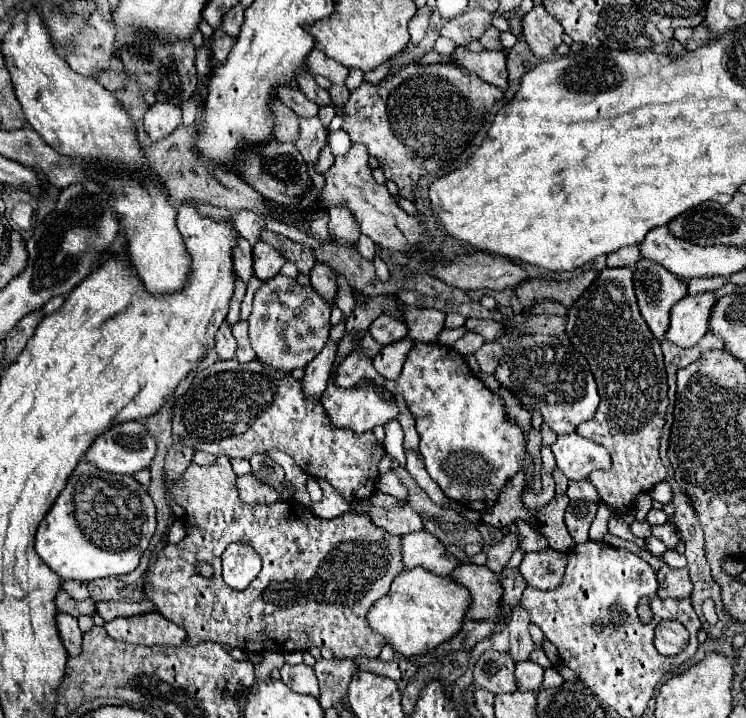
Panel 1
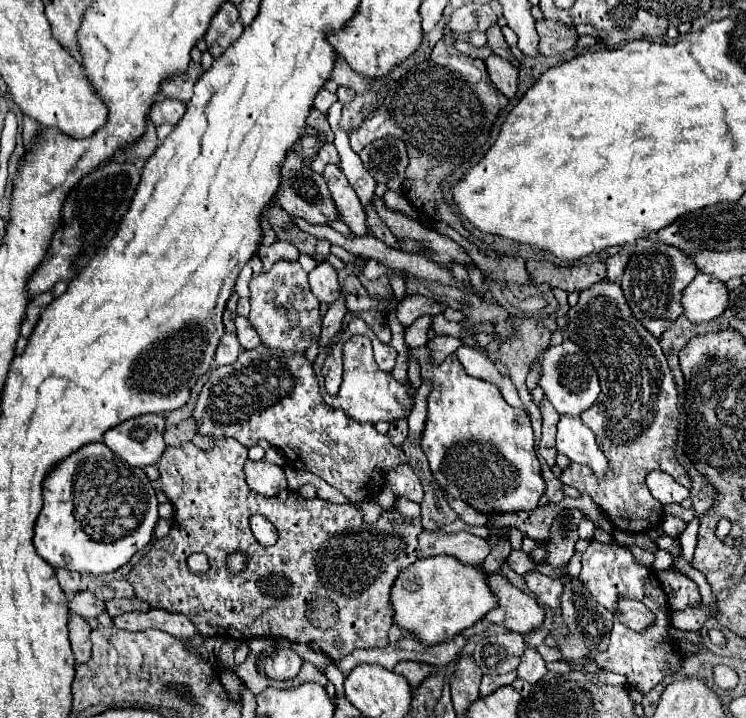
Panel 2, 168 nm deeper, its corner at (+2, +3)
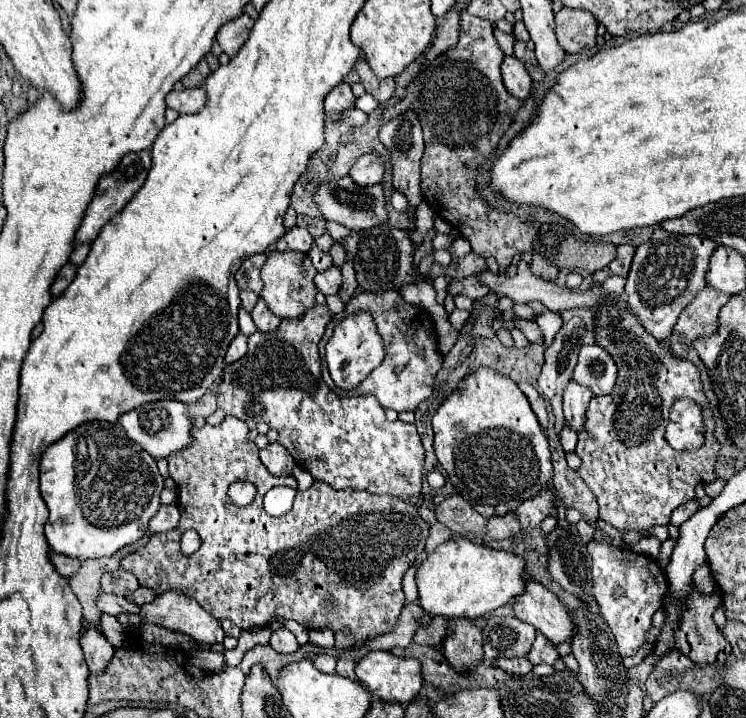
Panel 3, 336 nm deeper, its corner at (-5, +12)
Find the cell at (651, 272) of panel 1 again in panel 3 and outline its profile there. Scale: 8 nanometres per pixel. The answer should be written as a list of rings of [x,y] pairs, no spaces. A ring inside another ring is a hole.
[[[656,228],[652,238],[636,248],[626,282],[628,306],[646,328],[646,332],[652,334],[658,342],[670,338],[680,312],[706,286],[706,272],[716,246],[718,244],[714,240],[704,236],[670,234],[662,228]]]

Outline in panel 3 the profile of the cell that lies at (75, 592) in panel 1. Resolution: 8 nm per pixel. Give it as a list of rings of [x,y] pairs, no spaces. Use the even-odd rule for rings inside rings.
[[[50,550],[50,560],[52,560],[54,568],[58,570],[58,574],[62,574],[64,578],[76,574],[78,568],[80,568],[80,560],[70,558],[70,556],[64,556],[64,554],[56,554],[56,552],[52,552],[52,550]]]

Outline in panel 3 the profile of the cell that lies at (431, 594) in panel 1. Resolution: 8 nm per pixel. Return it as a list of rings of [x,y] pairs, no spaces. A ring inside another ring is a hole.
[[[456,538],[440,544],[422,562],[416,574],[418,598],[422,608],[430,616],[444,618],[470,618],[492,614],[496,608],[512,602],[524,592],[528,580],[526,560],[502,548],[490,548],[484,544],[470,542],[466,538]]]

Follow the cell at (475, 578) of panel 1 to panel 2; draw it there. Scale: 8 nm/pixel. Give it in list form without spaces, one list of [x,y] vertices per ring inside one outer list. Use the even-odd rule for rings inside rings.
[[[491,573],[487,575],[487,579],[491,593],[499,601],[499,605],[485,615],[489,623],[505,625],[509,631],[519,631],[519,633],[527,633],[543,623],[545,611],[533,597],[513,587],[499,573]]]

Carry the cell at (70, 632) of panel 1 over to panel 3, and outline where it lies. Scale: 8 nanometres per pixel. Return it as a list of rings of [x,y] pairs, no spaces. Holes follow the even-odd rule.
[[[86,628],[80,638],[82,650],[86,654],[86,662],[90,668],[90,674],[102,674],[112,660],[116,648],[104,638],[104,634],[96,628]]]

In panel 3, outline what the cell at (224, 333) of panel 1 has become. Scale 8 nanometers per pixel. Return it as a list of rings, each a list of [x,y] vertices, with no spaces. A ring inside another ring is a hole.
[[[238,334],[236,340],[232,340],[228,352],[226,352],[226,364],[234,364],[236,360],[240,360],[246,354],[246,336]]]

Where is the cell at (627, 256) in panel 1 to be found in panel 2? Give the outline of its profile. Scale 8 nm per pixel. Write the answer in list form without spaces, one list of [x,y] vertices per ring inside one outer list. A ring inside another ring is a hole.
[[[625,247],[621,253],[615,253],[605,261],[609,281],[619,281],[621,279],[621,273],[623,273],[627,261],[629,261],[629,255],[631,255],[631,247]]]

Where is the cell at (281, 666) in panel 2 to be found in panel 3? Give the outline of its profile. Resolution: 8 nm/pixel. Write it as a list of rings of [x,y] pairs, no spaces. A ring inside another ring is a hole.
[[[278,628],[272,632],[270,644],[278,652],[296,652],[298,650],[298,642],[296,642],[294,634],[290,630],[284,630],[284,628]]]

